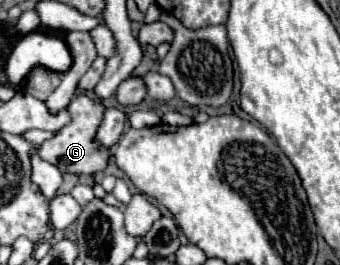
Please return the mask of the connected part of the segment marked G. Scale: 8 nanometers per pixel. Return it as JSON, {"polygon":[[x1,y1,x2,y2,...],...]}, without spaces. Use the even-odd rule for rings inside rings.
{"polygon":[[78,93,76,99,68,105,68,111,72,115,72,121,66,127,62,127,56,137,44,141,38,149,38,155,44,161,60,167,62,173,94,173,96,169,106,169,108,149,94,141,96,129,102,121,102,115,104,115,102,103,98,103,94,97,90,97,86,93]]}

